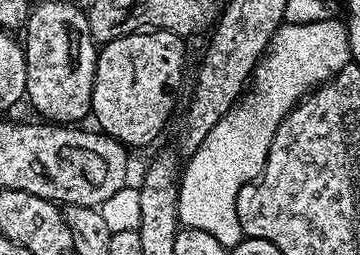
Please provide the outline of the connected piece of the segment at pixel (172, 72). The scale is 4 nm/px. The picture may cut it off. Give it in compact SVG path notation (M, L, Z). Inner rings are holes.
M141 30L131 32L125 36L120 36L117 40L111 40L109 44L103 45L99 49L96 58L96 73L94 74L94 90L92 91L92 111L91 115L96 116L99 131L105 132L108 136L113 136L115 140L127 146L129 149L144 148L147 144L152 144L160 136L160 131L164 128L164 123L168 120L168 115L172 112L172 107L176 104L176 87L184 80L184 44L185 37L176 36L173 32L161 32L159 30Z

